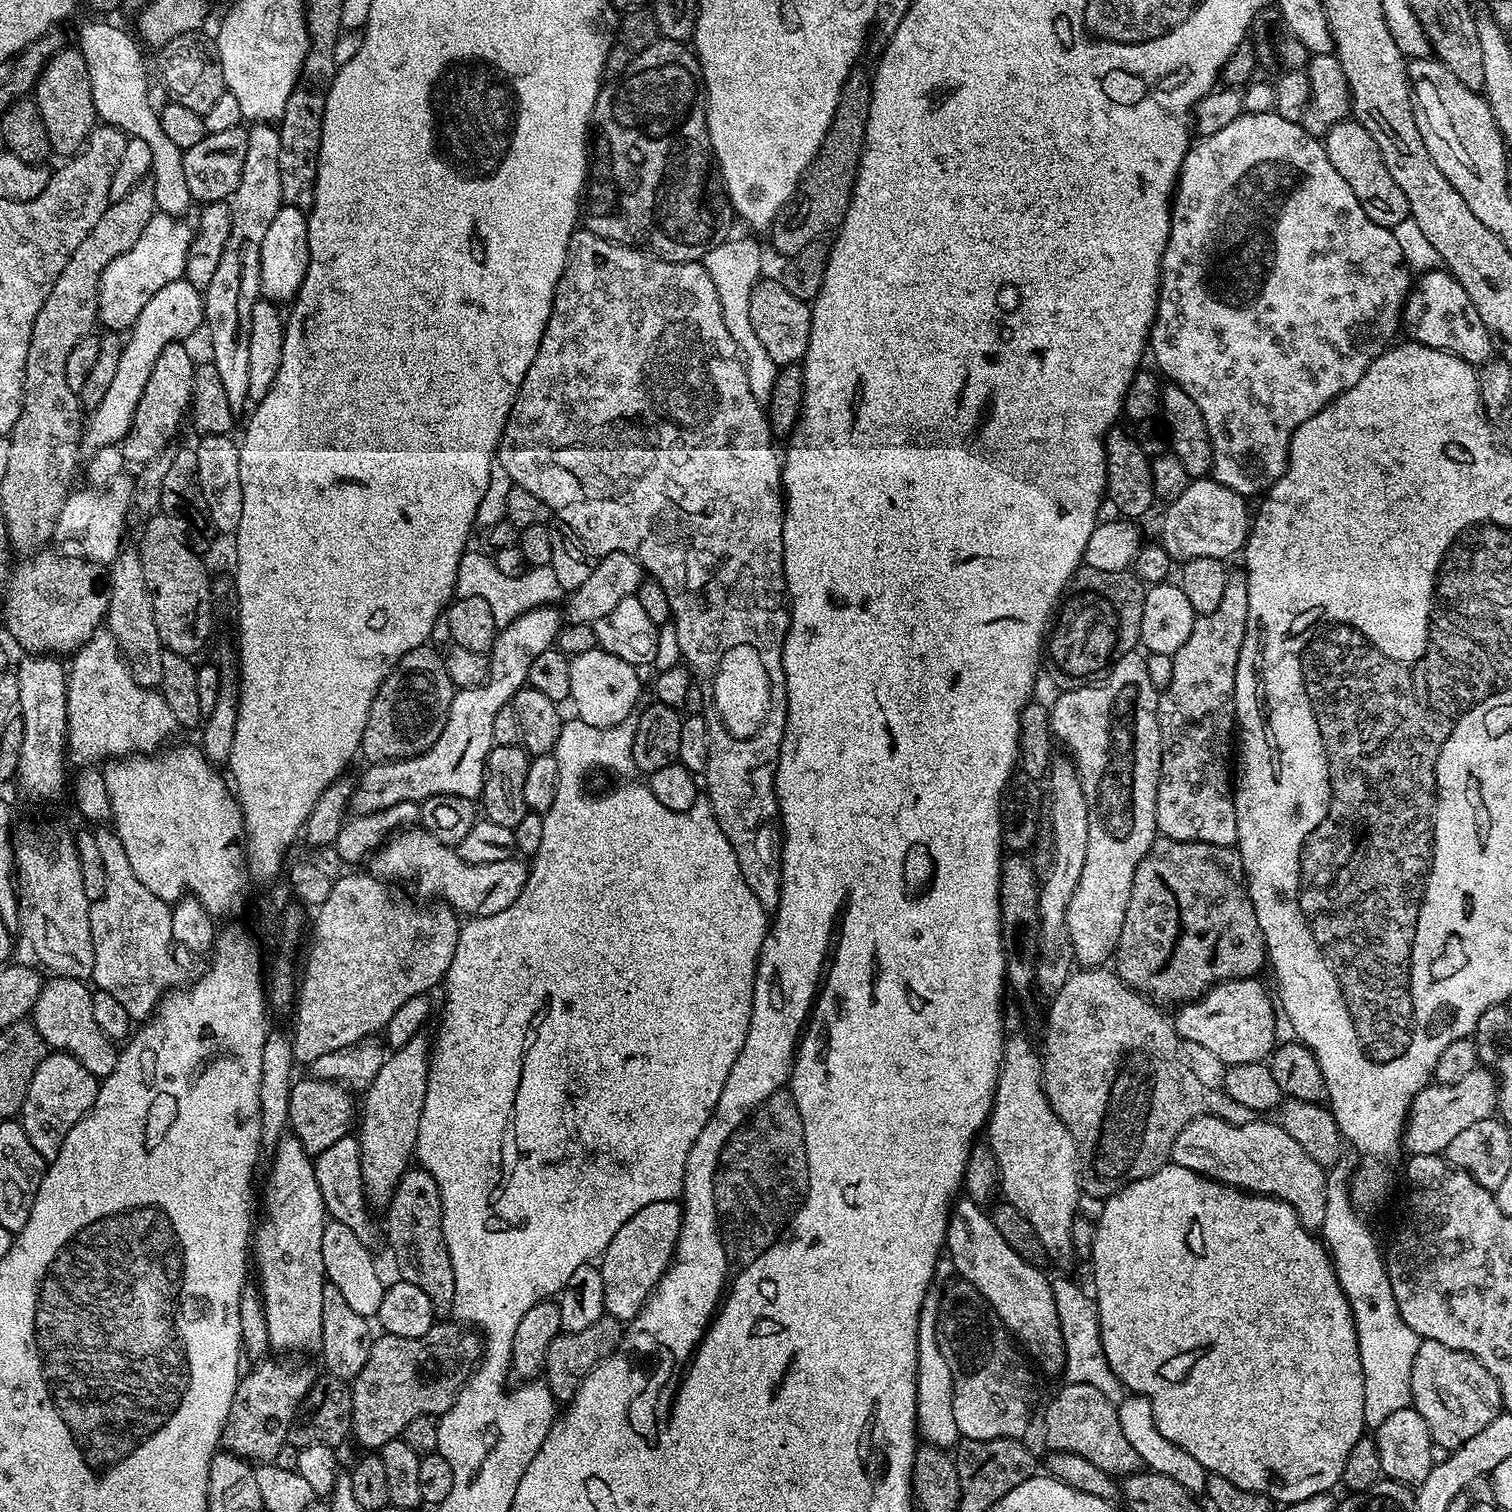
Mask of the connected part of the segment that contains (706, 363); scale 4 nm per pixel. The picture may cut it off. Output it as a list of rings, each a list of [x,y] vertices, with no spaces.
[[[577,230],[572,233],[568,243],[568,261],[564,263],[564,273],[560,281],[556,283],[554,302],[550,310],[550,318],[546,322],[546,330],[540,339],[538,354],[534,354],[534,362],[526,370],[522,378],[522,386],[514,398],[514,406],[508,415],[506,426],[502,430],[502,438],[498,449],[498,462],[510,474],[513,485],[522,490],[530,490],[530,494],[542,498],[546,506],[552,511],[553,517],[559,523],[570,526],[582,538],[582,542],[588,547],[589,552],[597,557],[604,557],[612,551],[621,551],[633,557],[641,565],[643,571],[653,580],[657,580],[666,590],[666,598],[670,598],[672,607],[672,623],[677,628],[678,646],[683,663],[689,669],[702,666],[702,654],[708,654],[708,648],[714,652],[714,642],[732,642],[736,640],[752,640],[752,642],[776,642],[784,644],[788,633],[788,613],[790,611],[786,603],[786,585],[784,583],[784,547],[782,546],[782,522],[784,521],[784,497],[780,483],[781,457],[772,449],[774,435],[771,430],[765,409],[756,401],[754,394],[750,394],[750,382],[746,382],[746,370],[744,358],[740,355],[740,348],[730,338],[730,330],[726,330],[726,322],[722,318],[722,302],[718,298],[718,290],[714,290],[714,282],[710,282],[710,274],[706,274],[703,263],[691,260],[690,262],[670,262],[659,259],[643,250],[629,248],[626,244],[615,244],[613,240],[604,240],[587,230]]]

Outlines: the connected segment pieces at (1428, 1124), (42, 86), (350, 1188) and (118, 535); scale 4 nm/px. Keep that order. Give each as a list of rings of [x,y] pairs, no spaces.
[[[1477,1066],[1474,1070],[1470,1070],[1470,1074],[1466,1074],[1466,1078],[1462,1078],[1457,1084],[1437,1084],[1433,1082],[1421,1090],[1414,1098],[1412,1109],[1408,1112],[1408,1122],[1402,1141],[1403,1147],[1414,1156],[1439,1156],[1444,1152],[1440,1144],[1444,1144],[1446,1147],[1450,1145],[1454,1134],[1467,1130],[1469,1126],[1474,1126],[1474,1122],[1493,1119],[1494,1113],[1497,1111],[1496,1089],[1498,1080],[1489,1069],[1488,1072],[1484,1069],[1484,1066]]]
[[[65,46],[48,59],[48,64],[36,80],[34,99],[42,122],[46,122],[46,134],[50,138],[52,152],[60,155],[60,158],[75,156],[88,143],[88,135],[98,124],[94,94],[92,93],[92,74],[88,70],[88,63],[84,55],[80,53],[79,47]]]
[[[349,1134],[338,1138],[334,1146],[326,1146],[326,1150],[315,1153],[316,1177],[318,1178],[318,1190],[322,1190],[322,1202],[325,1213],[333,1221],[350,1226],[358,1236],[358,1241],[364,1243],[367,1248],[375,1249],[376,1239],[381,1239],[382,1228],[372,1221],[373,1209],[368,1203],[368,1197],[364,1195],[364,1183],[362,1182],[362,1170],[360,1169],[360,1141],[355,1135]]]
[[[121,474],[99,490],[76,491],[69,491],[66,506],[62,506],[62,514],[58,514],[55,535],[64,540],[76,539],[80,543],[79,551],[87,559],[97,565],[107,566],[122,551],[120,539],[124,536],[124,523],[128,520],[128,511],[134,508],[133,477]]]

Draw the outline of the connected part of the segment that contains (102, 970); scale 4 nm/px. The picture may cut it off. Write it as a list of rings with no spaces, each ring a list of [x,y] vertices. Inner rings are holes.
[[[97,831],[96,841],[102,854],[102,866],[106,866],[106,894],[88,906],[90,934],[94,942],[94,970],[90,980],[99,991],[114,994],[133,1021],[143,1022],[156,1011],[156,1005],[166,995],[158,992],[158,986],[142,980],[142,914],[148,914],[150,890],[138,882],[126,846],[122,846],[115,831]]]

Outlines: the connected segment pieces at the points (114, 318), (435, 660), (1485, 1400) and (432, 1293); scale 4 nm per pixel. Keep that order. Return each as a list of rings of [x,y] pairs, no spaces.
[[[159,210],[150,218],[146,230],[142,230],[142,238],[134,242],[126,254],[118,254],[106,270],[100,275],[100,285],[96,291],[96,310],[98,320],[108,330],[128,330],[138,314],[142,314],[142,306],[166,286],[166,282],[174,282],[183,277],[186,270],[186,254],[192,241],[194,231],[191,223],[184,218],[177,218]]]
[[[421,646],[410,650],[410,654],[402,657],[399,666],[389,672],[388,677],[381,682],[380,689],[376,692],[374,702],[370,706],[366,730],[362,734],[360,752],[368,755],[367,759],[372,762],[405,760],[408,756],[416,756],[430,746],[434,746],[434,742],[438,742],[438,734],[442,734],[446,726],[453,695],[454,685],[450,674],[446,674],[443,655],[432,646]]]
[[[1421,1340],[1412,1367],[1412,1403],[1415,1415],[1424,1419],[1428,1432],[1444,1450],[1460,1448],[1484,1429],[1502,1410],[1500,1384],[1470,1354],[1450,1350],[1442,1342]]]
[[[409,1167],[402,1174],[386,1212],[386,1240],[388,1236],[396,1268],[400,1271],[399,1279],[418,1286],[418,1290],[430,1298],[433,1313],[437,1317],[451,1317],[454,1306],[454,1266],[450,1266],[450,1250],[446,1250],[446,1242],[442,1238],[442,1198],[438,1182],[434,1182],[424,1168]]]

